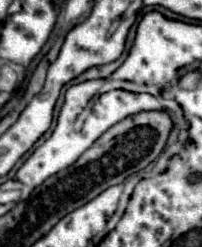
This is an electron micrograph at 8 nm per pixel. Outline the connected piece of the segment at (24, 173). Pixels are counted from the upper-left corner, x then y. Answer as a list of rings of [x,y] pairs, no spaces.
[[[100,79],[86,80],[82,84],[74,84],[66,90],[66,100],[58,114],[57,126],[52,135],[42,146],[38,146],[32,152],[32,156],[22,164],[16,173],[16,182],[18,182],[22,200],[27,200],[32,191],[52,174],[56,174],[62,168],[68,168],[68,164],[74,164],[80,158],[80,154],[84,150],[88,150],[110,126],[114,126],[116,122],[124,120],[127,116],[150,110],[150,94],[136,94],[122,89],[102,94],[96,104],[90,102],[100,86],[102,86]]]

